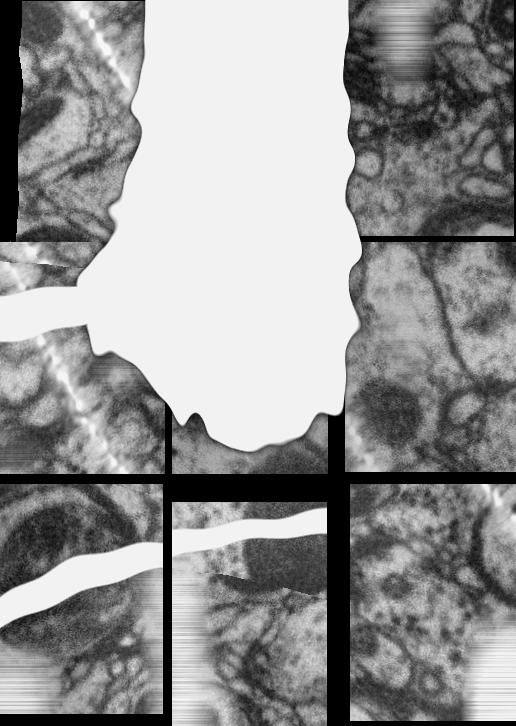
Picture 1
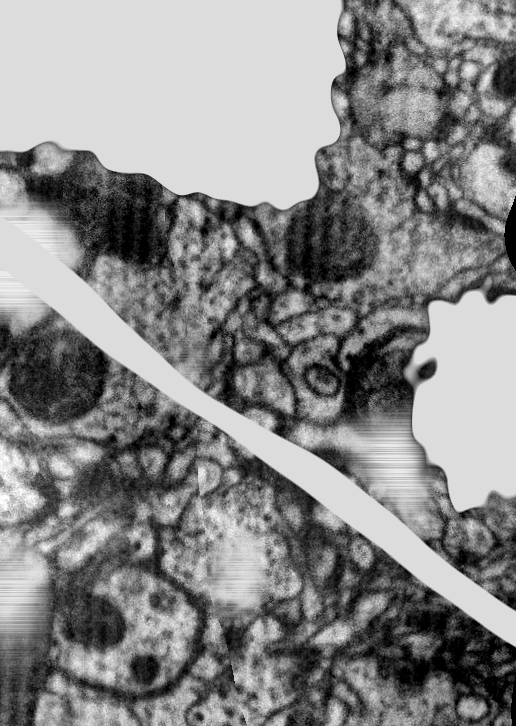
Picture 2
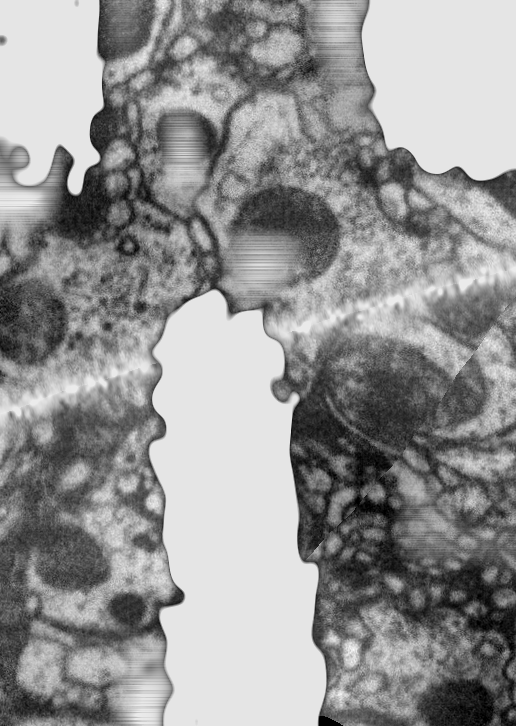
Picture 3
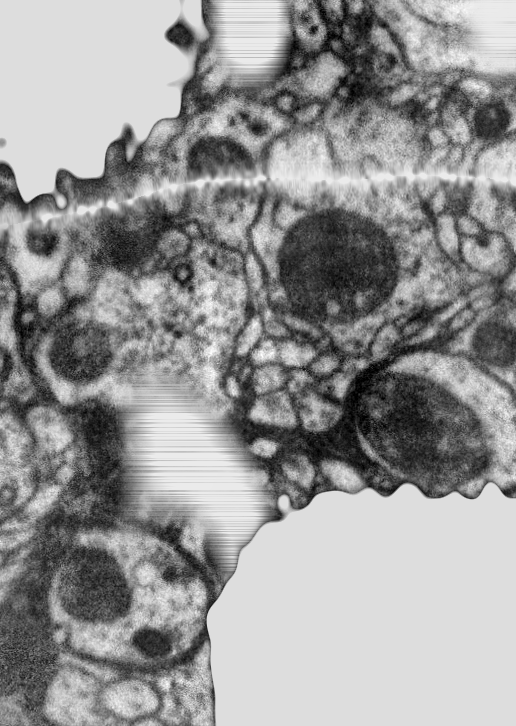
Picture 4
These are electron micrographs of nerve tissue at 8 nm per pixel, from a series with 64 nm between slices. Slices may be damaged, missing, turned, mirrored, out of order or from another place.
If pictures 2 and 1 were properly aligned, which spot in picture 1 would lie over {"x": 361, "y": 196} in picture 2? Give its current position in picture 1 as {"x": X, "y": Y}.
{"x": 355, "y": 369}

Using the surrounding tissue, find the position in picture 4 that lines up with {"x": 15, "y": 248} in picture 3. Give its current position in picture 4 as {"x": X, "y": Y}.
{"x": 68, "y": 273}

